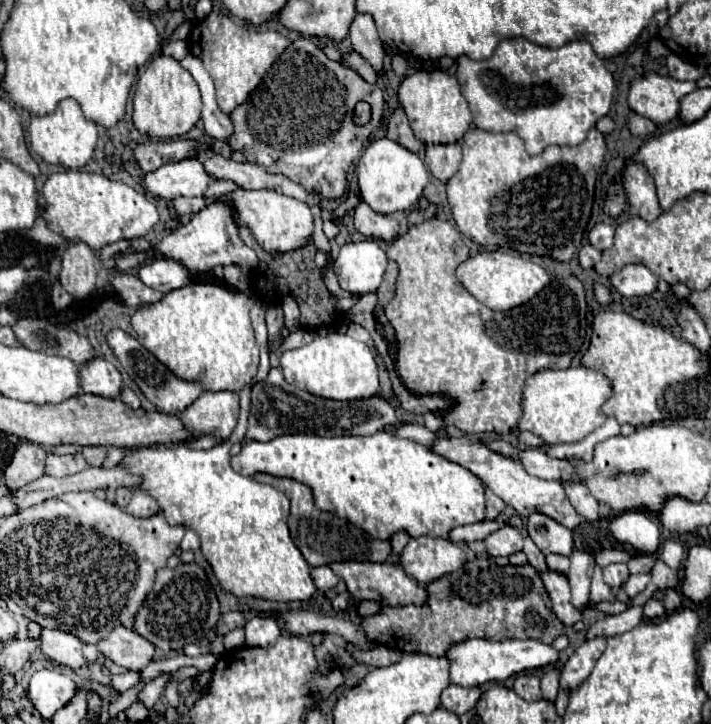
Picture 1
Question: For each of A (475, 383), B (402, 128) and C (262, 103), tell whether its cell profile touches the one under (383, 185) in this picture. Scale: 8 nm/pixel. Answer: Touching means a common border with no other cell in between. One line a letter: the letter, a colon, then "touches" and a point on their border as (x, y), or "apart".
A: touches (373, 209)
B: touches (401, 145)
C: touches (364, 148)

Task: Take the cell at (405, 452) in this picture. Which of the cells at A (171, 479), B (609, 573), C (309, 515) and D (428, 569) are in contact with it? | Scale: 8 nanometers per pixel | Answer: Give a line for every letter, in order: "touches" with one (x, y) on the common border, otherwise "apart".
A: touches (240, 473)
B: apart
C: touches (318, 507)
D: touches (429, 535)

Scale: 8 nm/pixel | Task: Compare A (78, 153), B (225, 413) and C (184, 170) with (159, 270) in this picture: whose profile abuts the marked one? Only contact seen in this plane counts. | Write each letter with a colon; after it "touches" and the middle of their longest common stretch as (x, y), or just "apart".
A: apart
B: apart
C: apart

